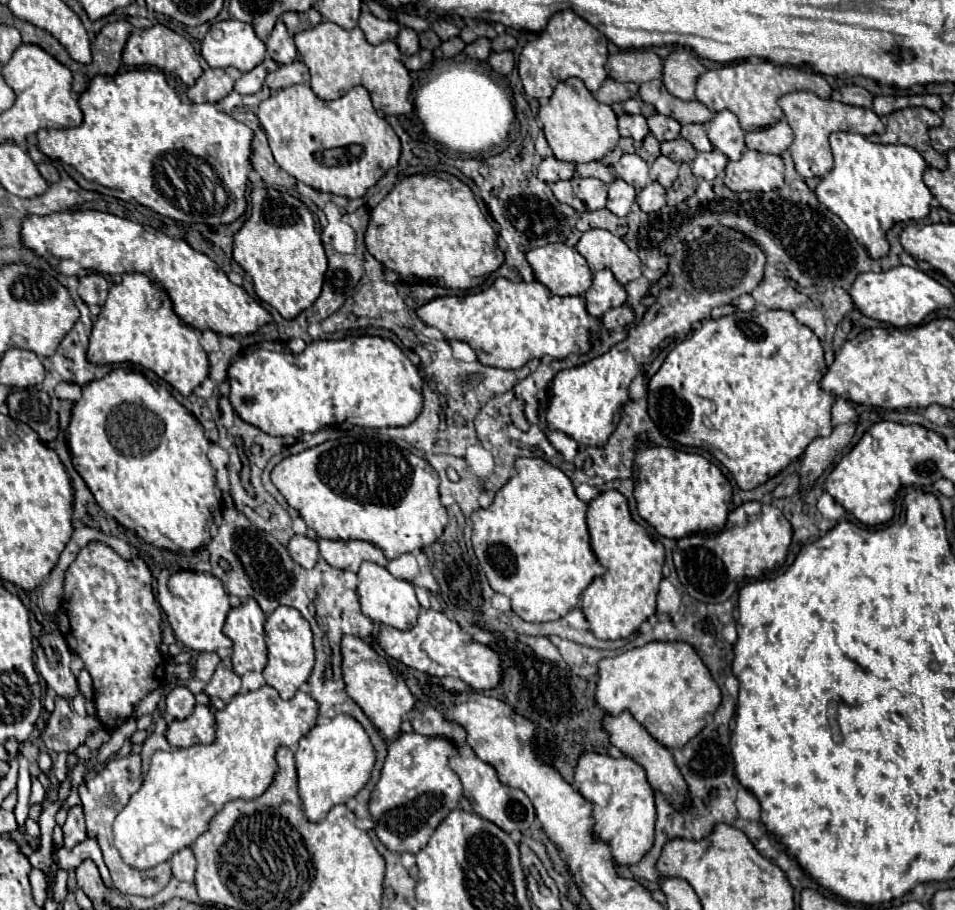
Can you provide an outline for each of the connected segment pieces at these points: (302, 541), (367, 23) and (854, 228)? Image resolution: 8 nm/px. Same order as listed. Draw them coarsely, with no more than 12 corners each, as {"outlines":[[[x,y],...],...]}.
{"outlines":[[[295,535],[287,545],[305,569],[319,561],[317,539]],[[361,11],[359,27],[371,45],[393,41],[397,21],[377,19]],[[837,131],[815,195],[869,257],[893,223],[929,215],[909,145]]]}

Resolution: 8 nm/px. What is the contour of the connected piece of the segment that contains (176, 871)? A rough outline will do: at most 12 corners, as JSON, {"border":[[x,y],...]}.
{"border":[[191,847],[171,857],[171,871],[193,881],[197,861]]}

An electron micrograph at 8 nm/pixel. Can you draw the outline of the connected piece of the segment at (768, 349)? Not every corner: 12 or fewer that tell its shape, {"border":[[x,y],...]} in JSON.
{"border":[[791,311],[705,319],[649,381],[741,489],[833,431]]}

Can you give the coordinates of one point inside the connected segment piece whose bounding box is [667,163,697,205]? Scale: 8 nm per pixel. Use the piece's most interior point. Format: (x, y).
(686, 184)

